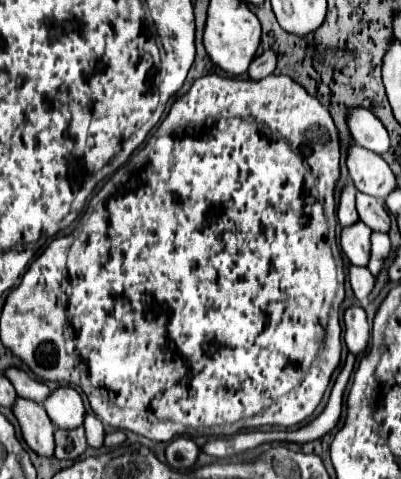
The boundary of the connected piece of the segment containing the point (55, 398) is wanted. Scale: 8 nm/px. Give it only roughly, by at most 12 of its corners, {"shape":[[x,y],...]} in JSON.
{"shape":[[63,386],[45,400],[45,410],[61,430],[85,422],[77,390]]}

